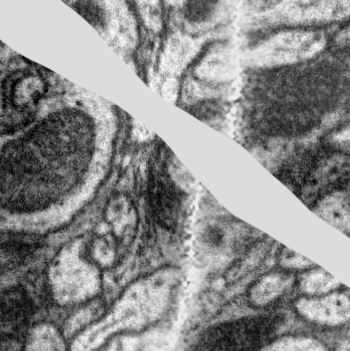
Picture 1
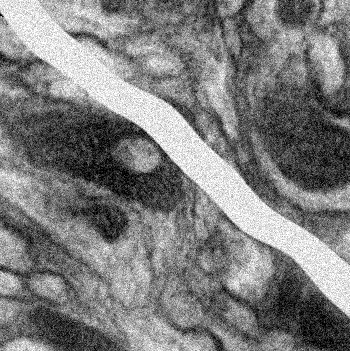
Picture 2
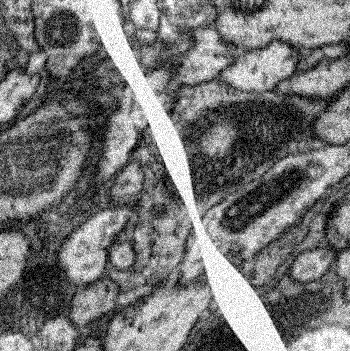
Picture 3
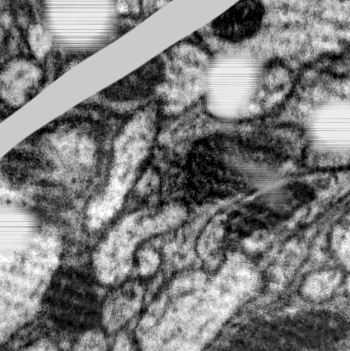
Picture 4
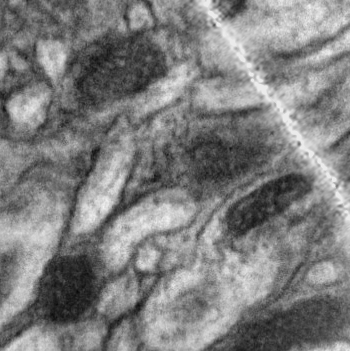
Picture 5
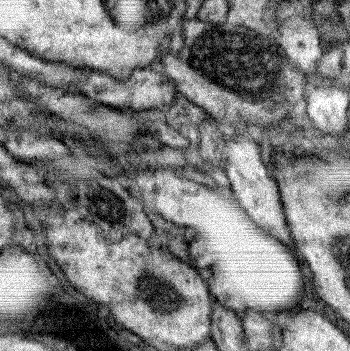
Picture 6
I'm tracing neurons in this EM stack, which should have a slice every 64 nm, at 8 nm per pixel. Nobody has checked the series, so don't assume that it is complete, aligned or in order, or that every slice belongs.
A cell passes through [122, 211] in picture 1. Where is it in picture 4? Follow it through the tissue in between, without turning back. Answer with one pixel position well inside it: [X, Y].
[149, 185]

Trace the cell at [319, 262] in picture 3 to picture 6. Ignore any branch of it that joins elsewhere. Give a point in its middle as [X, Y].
[12, 260]

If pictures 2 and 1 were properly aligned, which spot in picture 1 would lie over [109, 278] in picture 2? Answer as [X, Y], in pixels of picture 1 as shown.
[213, 277]

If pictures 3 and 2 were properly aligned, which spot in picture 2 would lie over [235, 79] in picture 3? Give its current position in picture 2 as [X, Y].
[140, 77]

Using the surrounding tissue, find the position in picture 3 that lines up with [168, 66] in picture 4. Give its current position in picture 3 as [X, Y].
[167, 46]

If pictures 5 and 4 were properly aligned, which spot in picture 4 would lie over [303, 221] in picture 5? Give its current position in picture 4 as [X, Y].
[309, 228]

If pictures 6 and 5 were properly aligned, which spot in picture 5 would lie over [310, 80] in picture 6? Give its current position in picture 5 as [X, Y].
[43, 87]

